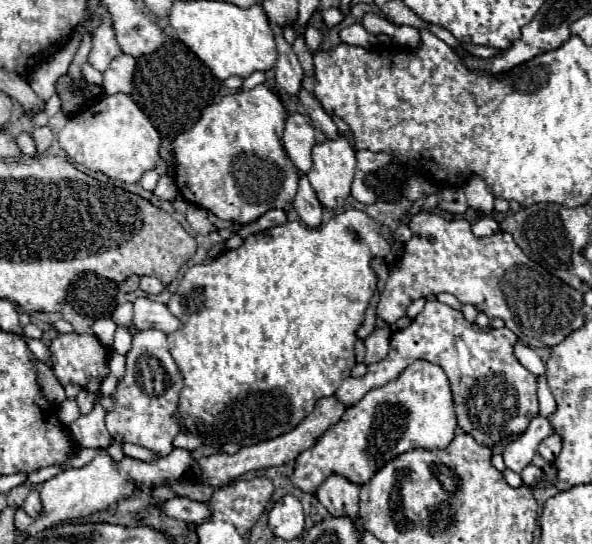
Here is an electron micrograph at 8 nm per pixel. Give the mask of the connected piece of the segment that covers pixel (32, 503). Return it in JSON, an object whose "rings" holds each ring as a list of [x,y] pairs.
{"rings":[[[31,488],[29,496],[25,498],[23,508],[25,508],[25,512],[27,512],[29,516],[37,516],[37,514],[41,512],[41,498],[39,498],[39,492],[37,492],[35,488]]]}

